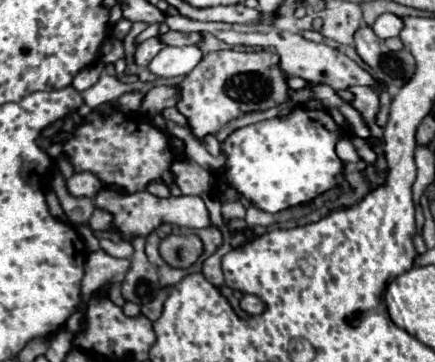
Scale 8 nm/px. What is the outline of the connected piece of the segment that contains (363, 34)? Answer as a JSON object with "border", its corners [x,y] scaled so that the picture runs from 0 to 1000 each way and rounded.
{"border":[[[832,69],[818,97],[814,97],[814,130],[823,141],[823,152],[855,185],[855,191],[869,191],[869,174],[874,174],[874,152],[878,152],[878,135],[864,113],[864,97],[851,75]]]}

